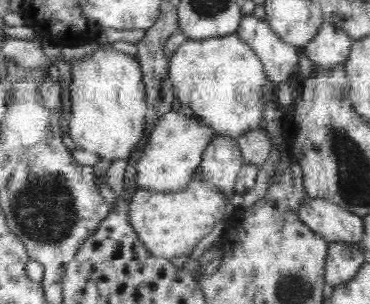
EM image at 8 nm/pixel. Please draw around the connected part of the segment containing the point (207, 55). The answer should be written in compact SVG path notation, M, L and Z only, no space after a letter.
M235 32L202 40L188 39L169 58L169 80L173 86L173 97L191 107L201 123L209 124L221 136L237 137L245 132L262 127L265 111L263 87L268 81L260 56Z

